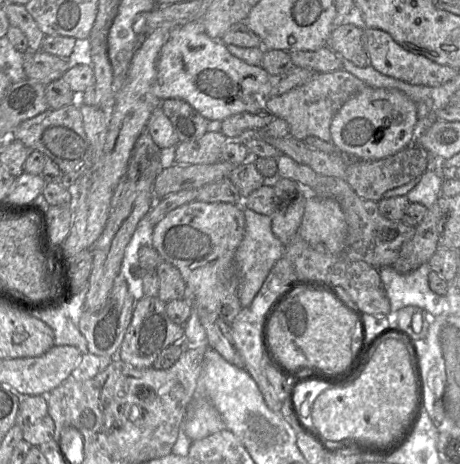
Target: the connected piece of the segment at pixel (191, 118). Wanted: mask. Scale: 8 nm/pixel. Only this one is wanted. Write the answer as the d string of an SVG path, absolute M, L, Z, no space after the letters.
M170 98L161 102L162 110L171 121L178 142L194 141L208 132L208 122L195 108L188 102Z

